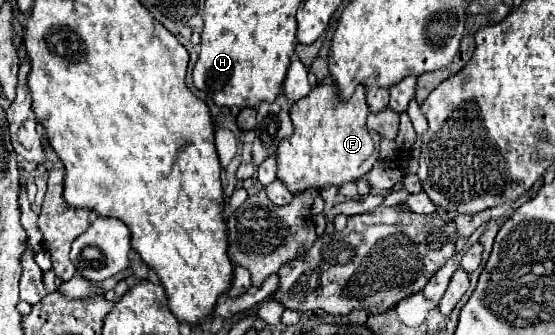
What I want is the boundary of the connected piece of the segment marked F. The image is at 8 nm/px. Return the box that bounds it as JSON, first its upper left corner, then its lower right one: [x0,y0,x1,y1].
[276,83,380,193]

